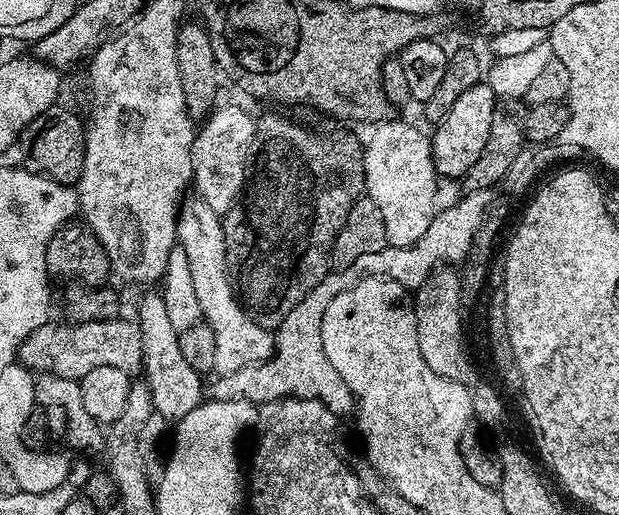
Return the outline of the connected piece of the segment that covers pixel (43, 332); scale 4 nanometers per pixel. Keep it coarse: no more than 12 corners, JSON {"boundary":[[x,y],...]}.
{"boundary":[[133,318],[55,321],[20,345],[33,372],[143,368]]}

